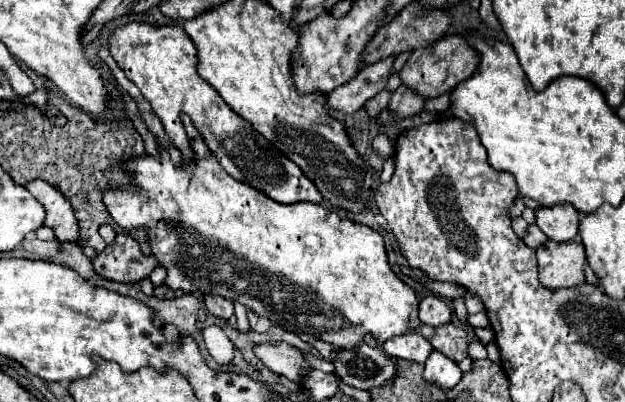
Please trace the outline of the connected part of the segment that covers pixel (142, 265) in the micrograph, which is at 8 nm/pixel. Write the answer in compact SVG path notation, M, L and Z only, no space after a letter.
M119 234L117 240L99 252L93 260L95 272L115 282L143 280L157 266L157 258L153 254L141 254L139 244L129 234Z

